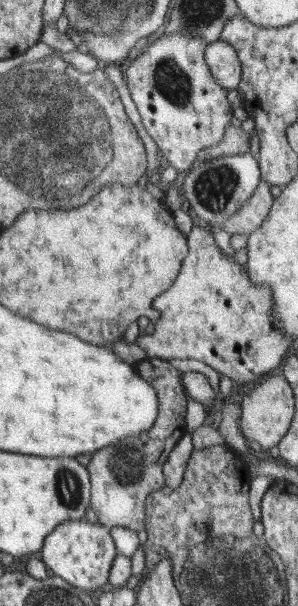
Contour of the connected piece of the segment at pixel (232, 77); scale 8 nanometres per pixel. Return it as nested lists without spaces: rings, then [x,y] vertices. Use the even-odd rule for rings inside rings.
[[[215,41],[207,45],[205,63],[212,76],[225,91],[238,88],[242,78],[242,68],[235,49],[225,41]]]

